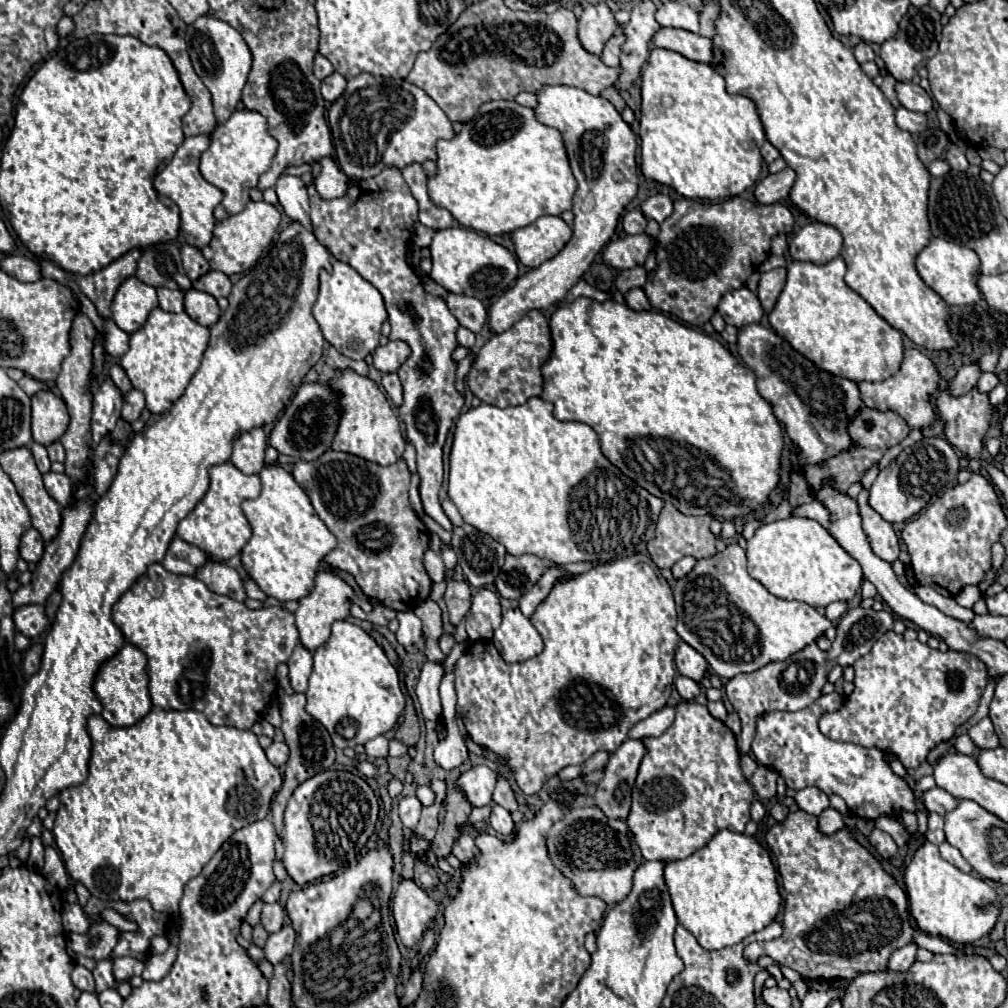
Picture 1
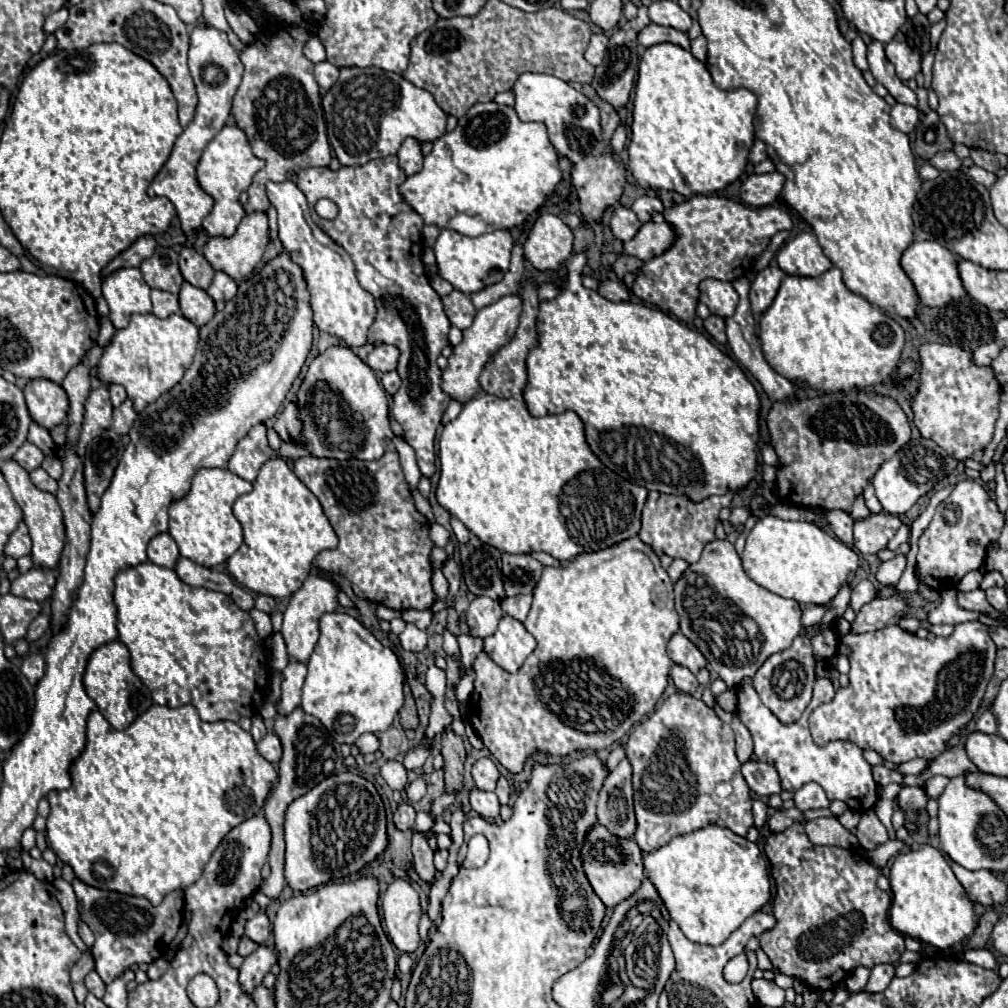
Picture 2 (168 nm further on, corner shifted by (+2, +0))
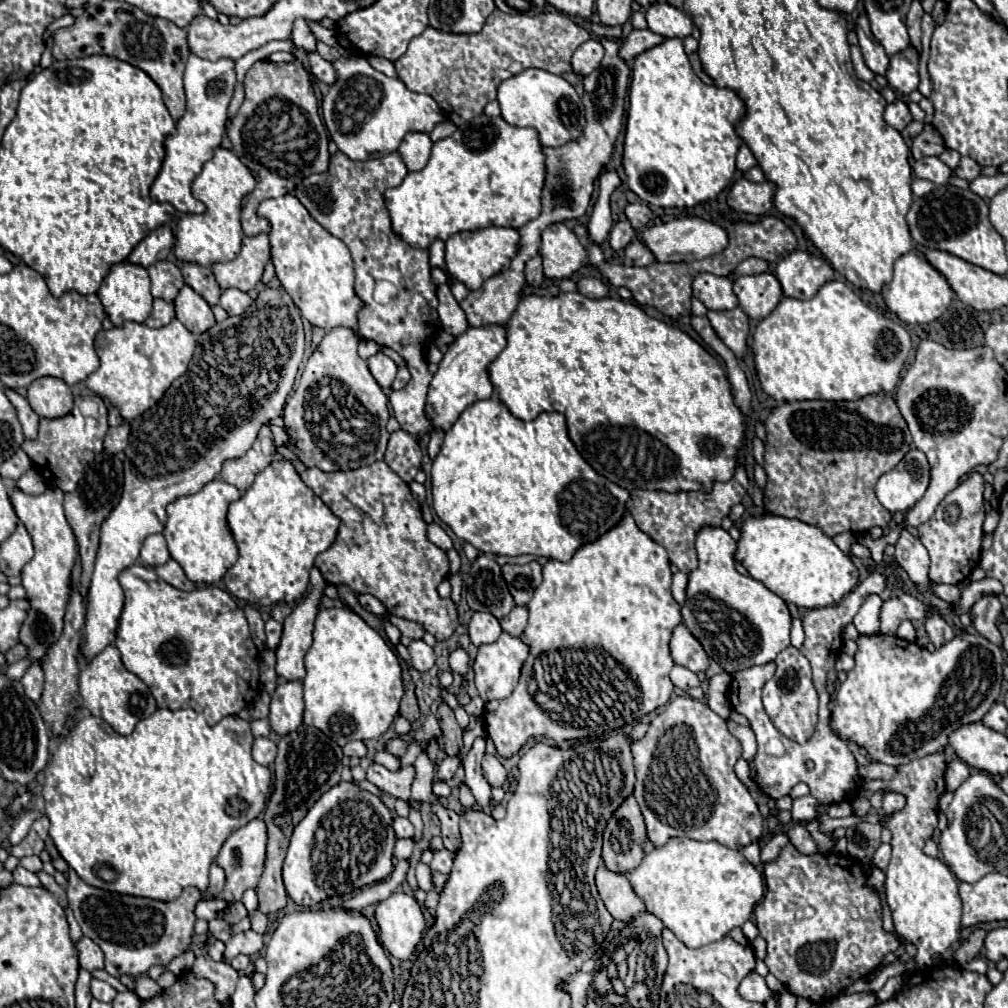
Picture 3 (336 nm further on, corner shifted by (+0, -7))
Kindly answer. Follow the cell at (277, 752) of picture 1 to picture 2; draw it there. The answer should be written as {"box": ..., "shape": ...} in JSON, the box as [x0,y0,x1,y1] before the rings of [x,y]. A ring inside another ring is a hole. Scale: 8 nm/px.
{"box":[257,734,283,764],"shape":[[[267,734],[263,740],[257,742],[257,750],[259,754],[269,760],[271,764],[277,764],[281,760],[281,754],[283,754],[283,748],[281,748],[281,740],[275,736],[275,734]]]}

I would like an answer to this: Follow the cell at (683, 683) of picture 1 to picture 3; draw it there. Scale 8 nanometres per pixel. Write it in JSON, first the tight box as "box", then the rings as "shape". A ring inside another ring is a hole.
{"box":[671,665,701,691],"shape":[[[675,665],[673,671],[671,671],[671,681],[677,689],[681,691],[687,691],[689,687],[699,687],[701,681],[697,679],[697,675],[693,671],[689,671],[687,667],[681,667],[681,665]]]}

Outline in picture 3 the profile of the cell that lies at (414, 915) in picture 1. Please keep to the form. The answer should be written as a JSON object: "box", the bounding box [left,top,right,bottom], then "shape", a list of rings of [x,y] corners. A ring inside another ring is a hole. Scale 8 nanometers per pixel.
{"box":[373,891,425,959],"shape":[[[397,891],[385,901],[379,901],[373,915],[379,925],[383,947],[395,959],[409,959],[425,931],[425,919],[419,903],[411,895]]]}

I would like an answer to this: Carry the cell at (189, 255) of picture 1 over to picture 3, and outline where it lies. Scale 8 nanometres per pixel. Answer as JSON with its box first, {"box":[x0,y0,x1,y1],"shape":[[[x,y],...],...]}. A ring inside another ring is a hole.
{"box":[181,263,221,307],"shape":[[[185,263],[181,271],[183,271],[183,277],[185,277],[185,283],[189,287],[193,287],[211,307],[219,303],[221,287],[217,285],[217,281],[213,277],[211,267],[201,267],[197,263]]]}

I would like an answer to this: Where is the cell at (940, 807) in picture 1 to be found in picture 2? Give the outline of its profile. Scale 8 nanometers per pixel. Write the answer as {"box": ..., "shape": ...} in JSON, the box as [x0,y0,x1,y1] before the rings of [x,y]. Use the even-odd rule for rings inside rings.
{"box":[897,788,931,812],"shape":[[[901,788],[899,796],[897,796],[897,806],[903,810],[903,812],[909,812],[909,810],[915,810],[915,812],[923,812],[927,802],[931,798],[925,794],[923,788]]]}

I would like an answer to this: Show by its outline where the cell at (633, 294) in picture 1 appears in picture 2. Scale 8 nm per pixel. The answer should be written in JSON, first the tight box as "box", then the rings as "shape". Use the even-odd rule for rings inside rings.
{"box":[599,280,629,302],"shape":[[[601,280],[599,294],[611,302],[627,302],[629,300],[629,290],[625,288],[625,284],[621,284],[617,280]]]}

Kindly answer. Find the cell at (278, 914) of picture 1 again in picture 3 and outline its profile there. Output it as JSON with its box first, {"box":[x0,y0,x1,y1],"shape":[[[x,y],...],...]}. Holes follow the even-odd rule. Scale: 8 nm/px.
{"box":[223,931,263,961],"shape":[[[243,931],[237,935],[231,935],[229,941],[225,941],[225,951],[223,951],[223,961],[231,961],[235,955],[255,955],[263,947],[263,937],[255,931]]]}

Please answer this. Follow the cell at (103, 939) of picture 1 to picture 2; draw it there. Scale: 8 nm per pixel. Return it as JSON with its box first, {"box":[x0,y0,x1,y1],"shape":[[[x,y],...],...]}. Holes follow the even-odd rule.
{"box":[71,950,95,1004],"shape":[[[87,950],[87,952],[83,952],[81,960],[79,960],[79,962],[73,966],[73,970],[71,970],[73,990],[75,990],[75,998],[77,998],[79,1004],[81,1004],[81,1002],[85,1000],[85,996],[87,996],[87,994],[79,994],[79,982],[83,982],[83,978],[85,978],[91,970],[95,970],[95,960],[93,960],[93,954]]]}

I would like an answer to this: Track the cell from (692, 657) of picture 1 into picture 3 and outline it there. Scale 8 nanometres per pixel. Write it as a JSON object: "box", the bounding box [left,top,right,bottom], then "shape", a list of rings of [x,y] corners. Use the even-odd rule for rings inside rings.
{"box":[671,623,709,673],"shape":[[[679,623],[673,629],[671,657],[677,665],[683,665],[695,673],[707,671],[707,667],[709,667],[709,657],[707,657],[705,649],[699,645],[699,641],[693,637],[693,633],[683,623]]]}

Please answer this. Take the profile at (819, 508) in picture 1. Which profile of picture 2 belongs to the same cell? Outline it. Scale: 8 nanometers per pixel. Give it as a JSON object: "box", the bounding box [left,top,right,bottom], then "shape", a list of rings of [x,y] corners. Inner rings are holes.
{"box":[823,510,853,542],"shape":[[[823,510],[823,516],[827,520],[827,526],[833,530],[833,534],[845,542],[853,542],[853,518],[845,510]]]}

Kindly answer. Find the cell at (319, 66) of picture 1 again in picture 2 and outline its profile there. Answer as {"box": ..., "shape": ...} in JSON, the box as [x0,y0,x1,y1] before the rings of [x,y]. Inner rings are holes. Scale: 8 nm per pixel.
{"box":[305,36,325,64],"shape":[[[313,36],[307,44],[305,44],[305,56],[313,62],[313,64],[317,64],[317,62],[325,62],[325,48],[323,48],[323,44],[317,40],[317,36]]]}

